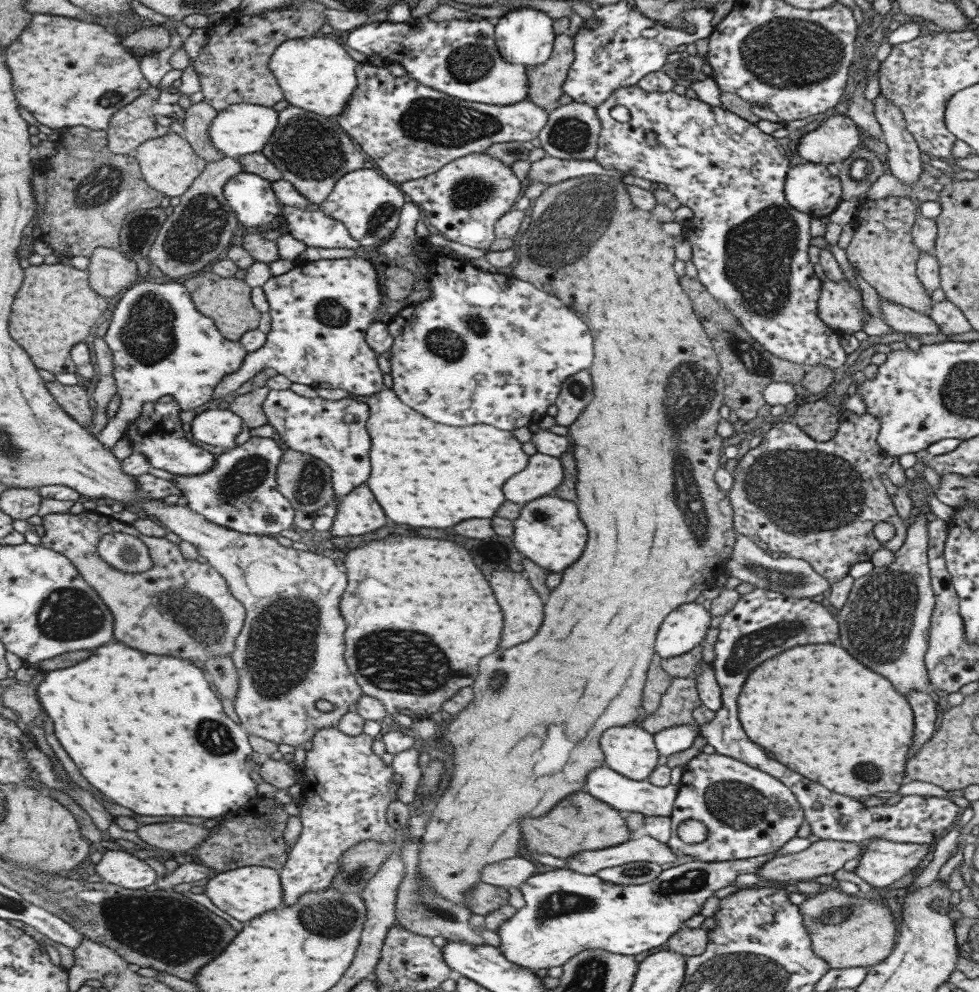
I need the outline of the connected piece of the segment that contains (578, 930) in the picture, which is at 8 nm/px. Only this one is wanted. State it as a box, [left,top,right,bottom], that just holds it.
[497,836,809,971]

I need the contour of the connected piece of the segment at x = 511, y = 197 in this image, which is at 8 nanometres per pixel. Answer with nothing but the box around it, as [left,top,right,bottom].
[397,153,523,252]

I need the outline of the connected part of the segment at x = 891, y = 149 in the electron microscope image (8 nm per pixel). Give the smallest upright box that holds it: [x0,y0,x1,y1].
[874,93,922,185]

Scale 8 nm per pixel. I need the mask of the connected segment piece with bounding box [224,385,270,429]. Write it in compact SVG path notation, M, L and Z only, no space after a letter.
M267 385L256 388L247 394L234 396L224 403L224 407L237 415L244 425L251 429L267 424L267 417L262 411L262 402L270 391Z

